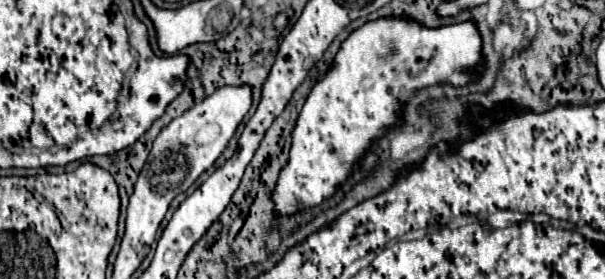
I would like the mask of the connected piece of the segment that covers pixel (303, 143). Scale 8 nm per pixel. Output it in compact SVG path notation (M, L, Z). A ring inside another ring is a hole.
M398 17L390 19L376 19L366 23L364 27L356 29L340 47L336 55L336 63L330 67L326 77L322 77L310 97L306 99L302 113L298 117L294 135L292 135L292 149L290 161L280 171L278 185L274 189L274 211L278 215L290 215L298 209L318 205L322 199L330 197L336 191L336 185L342 183L350 171L356 167L358 157L370 147L372 139L384 135L390 127L398 125L400 121L400 89L422 89L434 83L452 83L452 85L466 85L474 79L470 69L482 71L482 41L472 21L428 29L416 21L406 21Z

